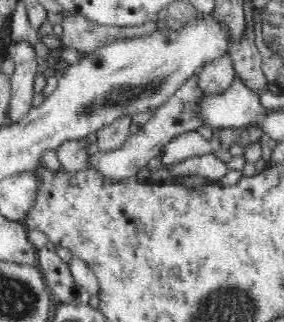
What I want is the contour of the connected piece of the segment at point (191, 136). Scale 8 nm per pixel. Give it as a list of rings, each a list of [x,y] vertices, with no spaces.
[[[198,131],[179,134],[168,141],[161,150],[162,165],[170,169],[173,165],[179,164],[186,158],[192,156],[204,156],[214,152],[218,143],[214,139],[207,140]]]

